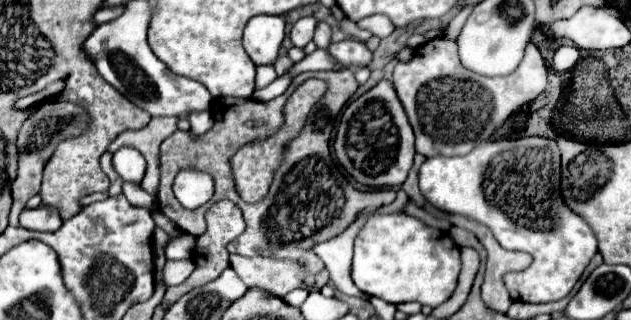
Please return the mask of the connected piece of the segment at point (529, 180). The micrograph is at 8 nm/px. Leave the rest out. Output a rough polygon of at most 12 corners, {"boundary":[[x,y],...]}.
{"boundary":[[557,142],[427,158],[419,190],[533,256],[513,300],[567,296],[597,252]]}

